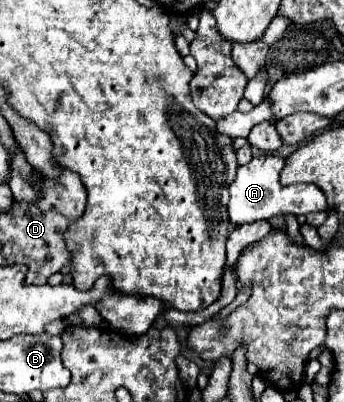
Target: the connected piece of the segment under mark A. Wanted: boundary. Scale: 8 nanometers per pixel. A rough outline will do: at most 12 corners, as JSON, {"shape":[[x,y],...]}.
{"shape":[[285,158],[237,168],[229,218],[251,224],[327,210],[321,188],[279,184]]}

